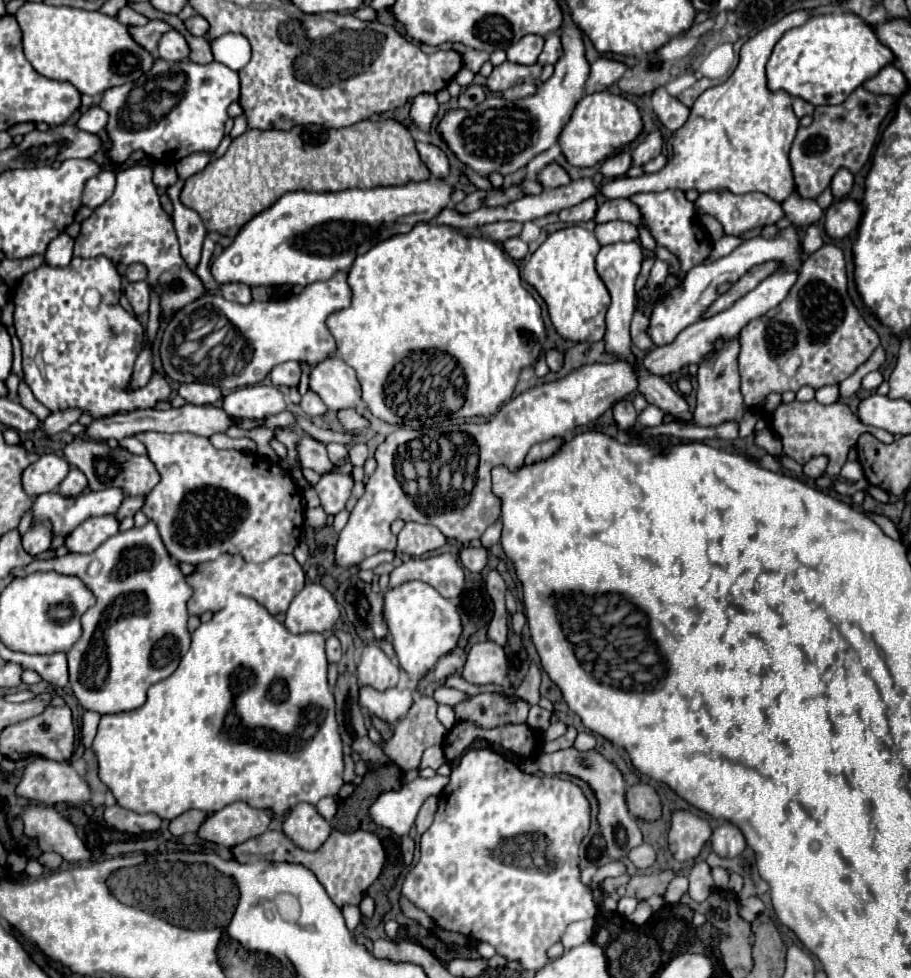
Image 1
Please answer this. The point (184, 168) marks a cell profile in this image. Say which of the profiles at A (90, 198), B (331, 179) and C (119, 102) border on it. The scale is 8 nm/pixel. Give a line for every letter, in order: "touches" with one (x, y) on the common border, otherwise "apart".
A: apart
B: touches (200, 170)
C: touches (193, 153)

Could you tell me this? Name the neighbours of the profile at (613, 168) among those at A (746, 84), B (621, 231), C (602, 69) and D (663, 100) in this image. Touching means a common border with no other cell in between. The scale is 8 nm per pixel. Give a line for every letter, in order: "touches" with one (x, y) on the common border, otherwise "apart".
A: touches (615, 177)
B: apart
C: apart
D: apart

